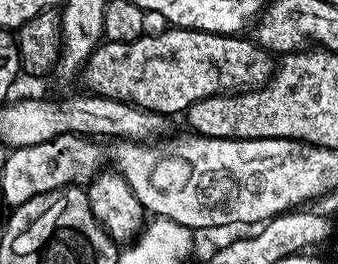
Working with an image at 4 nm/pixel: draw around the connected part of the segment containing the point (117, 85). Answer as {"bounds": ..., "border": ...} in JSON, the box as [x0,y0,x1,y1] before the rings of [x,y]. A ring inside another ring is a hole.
{"bounds":[79,27,274,115],"border":[[[169,27],[166,30],[166,33],[157,33],[154,37],[146,35],[127,43],[105,41],[98,45],[79,74],[80,80],[85,80],[85,85],[89,88],[86,90],[99,97],[115,99],[128,105],[138,105],[141,109],[174,115],[173,113],[184,114],[199,99],[216,97],[218,94],[261,89],[273,78],[274,54],[258,45],[256,40],[249,38],[248,41],[245,35],[208,33],[198,29],[176,27]]]}

